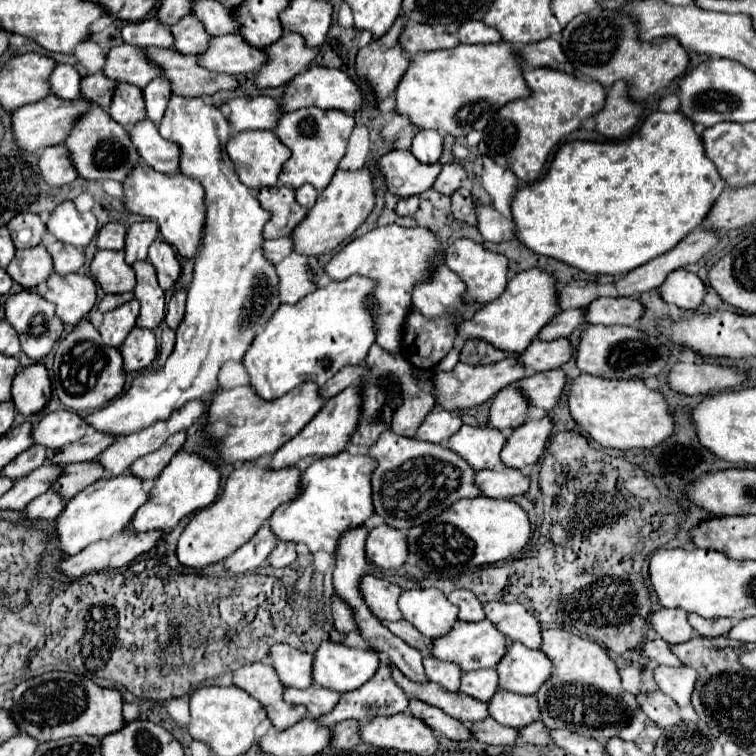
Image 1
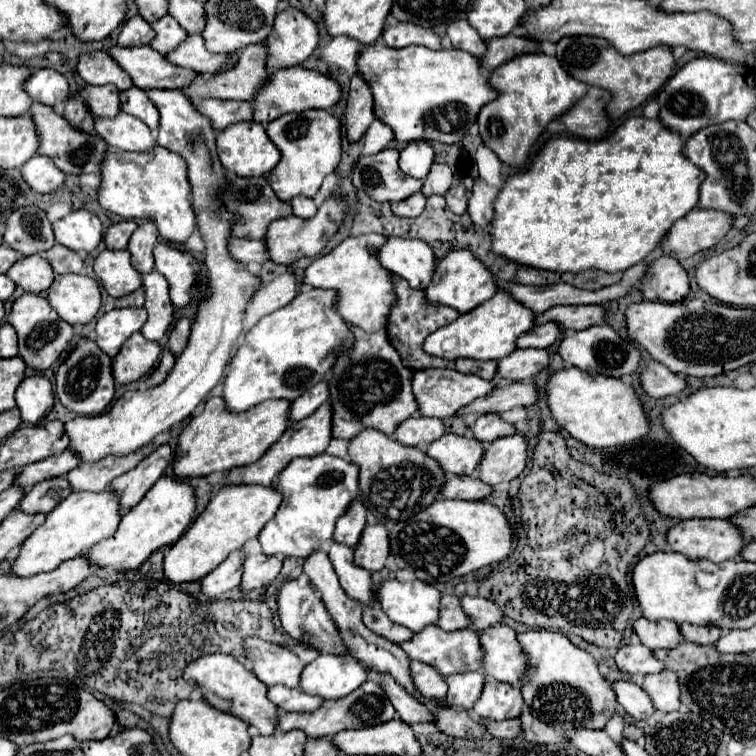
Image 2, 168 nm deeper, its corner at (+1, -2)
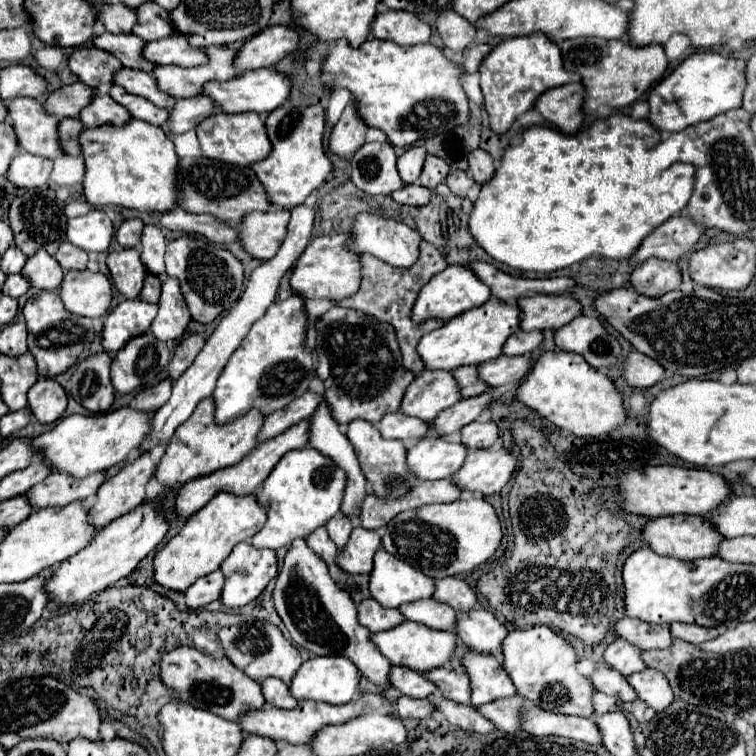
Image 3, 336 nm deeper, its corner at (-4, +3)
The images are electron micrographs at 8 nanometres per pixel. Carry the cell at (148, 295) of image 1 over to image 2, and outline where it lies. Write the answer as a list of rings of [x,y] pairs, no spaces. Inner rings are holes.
[[[157,270],[141,274],[141,282],[145,290],[145,310],[149,314],[145,326],[141,328],[141,334],[147,340],[157,342],[165,336],[173,322],[173,302],[167,296],[167,280],[163,280]]]

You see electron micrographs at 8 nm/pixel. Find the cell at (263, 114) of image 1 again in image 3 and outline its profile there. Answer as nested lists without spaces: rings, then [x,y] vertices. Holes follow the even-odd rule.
[[[196,95],[190,99],[178,99],[168,115],[168,131],[184,133],[194,129],[202,119],[216,113],[216,107],[206,95]]]

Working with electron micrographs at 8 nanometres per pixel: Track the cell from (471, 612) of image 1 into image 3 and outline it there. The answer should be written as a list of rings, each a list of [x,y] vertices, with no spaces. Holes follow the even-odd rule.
[[[434,599],[404,603],[400,607],[400,613],[408,621],[416,621],[438,631],[450,631],[456,625],[456,611],[452,611],[452,607],[446,607],[446,603],[434,603]]]

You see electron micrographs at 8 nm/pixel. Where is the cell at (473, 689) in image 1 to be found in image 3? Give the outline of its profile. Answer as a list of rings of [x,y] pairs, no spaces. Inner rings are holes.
[[[436,667],[434,671],[426,671],[422,675],[430,683],[434,683],[446,699],[462,703],[462,705],[470,703],[470,683],[466,673],[458,673],[450,667]]]

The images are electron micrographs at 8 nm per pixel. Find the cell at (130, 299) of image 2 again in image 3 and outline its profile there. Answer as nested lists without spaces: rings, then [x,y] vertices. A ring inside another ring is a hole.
[[[148,275],[144,281],[144,289],[140,293],[140,299],[148,301],[148,303],[158,303],[160,291],[162,291],[162,279],[156,275]]]

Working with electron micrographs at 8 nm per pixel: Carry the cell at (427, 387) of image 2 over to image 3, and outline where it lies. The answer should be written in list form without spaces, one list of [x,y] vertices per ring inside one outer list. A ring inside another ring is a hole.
[[[422,371],[420,379],[406,389],[402,413],[430,423],[444,407],[452,407],[460,399],[460,389],[448,371]]]

